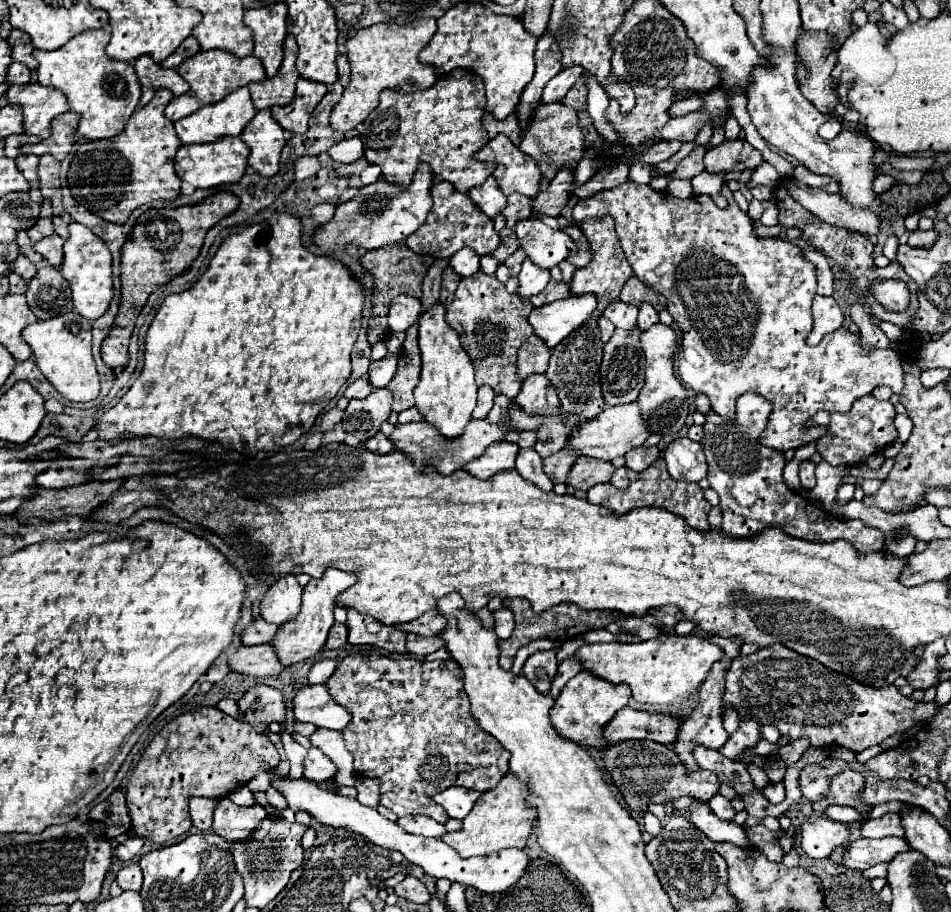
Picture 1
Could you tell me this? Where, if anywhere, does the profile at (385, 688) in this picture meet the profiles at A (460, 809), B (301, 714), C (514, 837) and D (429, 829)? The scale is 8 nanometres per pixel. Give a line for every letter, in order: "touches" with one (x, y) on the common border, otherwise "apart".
A: touches (448, 788)
B: touches (338, 704)
C: touches (497, 784)
D: touches (426, 816)

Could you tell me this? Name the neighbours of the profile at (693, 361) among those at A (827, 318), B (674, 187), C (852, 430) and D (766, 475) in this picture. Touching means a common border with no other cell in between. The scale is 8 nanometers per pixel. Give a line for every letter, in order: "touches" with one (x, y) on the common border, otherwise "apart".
A: touches (811, 314)
B: touches (678, 197)
C: touches (851, 404)
D: touches (767, 420)

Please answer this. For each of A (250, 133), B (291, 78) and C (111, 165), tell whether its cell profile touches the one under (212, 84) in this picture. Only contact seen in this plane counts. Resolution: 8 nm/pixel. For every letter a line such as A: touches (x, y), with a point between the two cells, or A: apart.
A: apart
B: touches (256, 81)
C: touches (165, 108)

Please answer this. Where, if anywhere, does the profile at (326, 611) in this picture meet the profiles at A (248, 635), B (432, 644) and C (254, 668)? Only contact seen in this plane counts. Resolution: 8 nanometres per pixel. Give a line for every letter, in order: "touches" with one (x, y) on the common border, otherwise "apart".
A: touches (274, 635)
B: apart
C: touches (276, 655)

